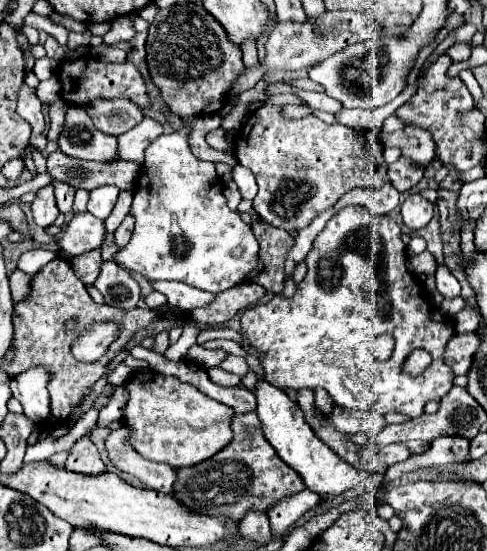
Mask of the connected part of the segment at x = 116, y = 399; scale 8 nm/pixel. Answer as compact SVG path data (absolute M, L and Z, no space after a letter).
M120 385L120 387L114 391L110 403L100 411L98 425L105 428L108 423L120 419L120 417L122 417L122 411L124 411L124 407L126 407L126 403L128 403L128 387L126 387L126 385Z

